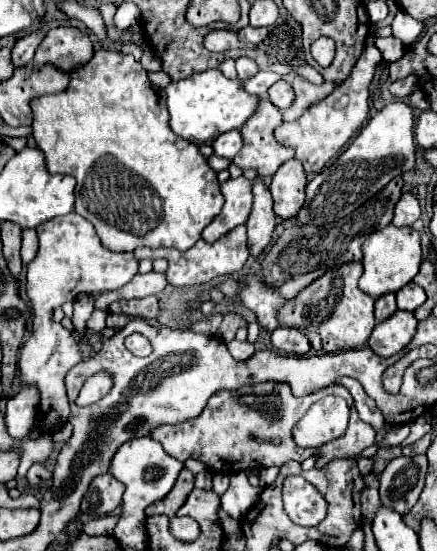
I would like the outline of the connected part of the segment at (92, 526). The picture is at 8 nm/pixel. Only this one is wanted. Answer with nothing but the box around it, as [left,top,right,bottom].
[83,515,119,535]

